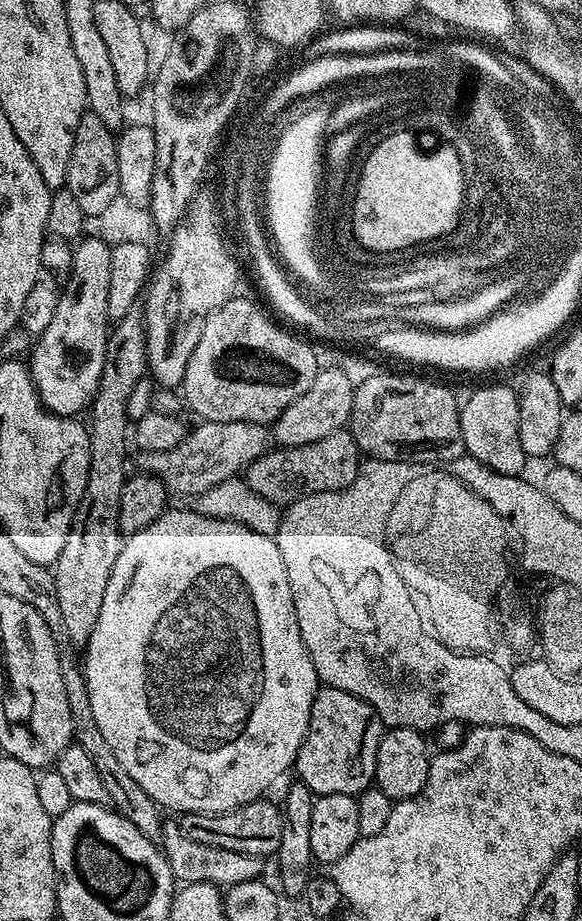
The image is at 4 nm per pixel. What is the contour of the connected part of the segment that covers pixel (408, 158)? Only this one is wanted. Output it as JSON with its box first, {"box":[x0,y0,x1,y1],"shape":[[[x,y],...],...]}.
{"box":[356,142,465,254],"shape":[[[396,142],[381,145],[368,162],[356,205],[357,232],[365,244],[377,248],[380,254],[387,254],[412,240],[420,241],[420,237],[452,229],[461,223],[465,211],[463,166],[455,149],[439,146],[434,152],[421,152],[417,145],[413,145],[408,152],[392,152],[392,144]]]}

